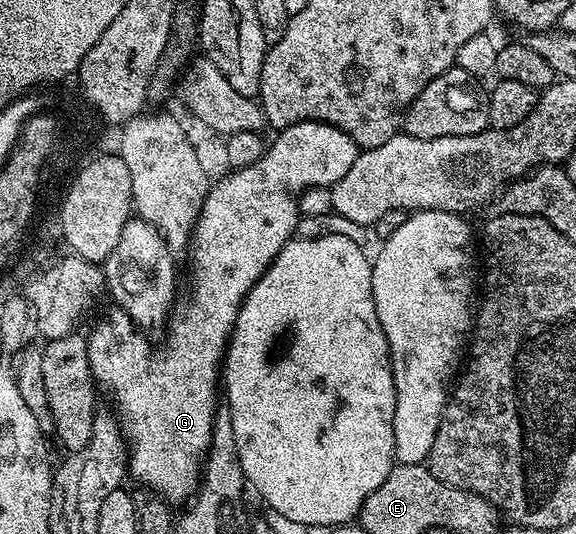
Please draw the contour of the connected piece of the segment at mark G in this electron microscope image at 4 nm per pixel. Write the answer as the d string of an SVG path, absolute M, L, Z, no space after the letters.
M306 120L305 122L297 122L293 126L282 129L278 133L279 136L275 141L266 145L263 157L253 166L248 168L236 168L228 171L228 176L223 176L219 181L212 183L207 190L207 196L203 199L203 205L199 211L199 217L195 223L195 231L193 239L189 245L189 257L191 256L191 268L195 271L195 289L191 292L191 305L188 306L187 312L183 308L176 307L170 313L169 323L166 325L167 341L156 350L155 356L151 353L151 344L146 335L140 329L136 328L135 323L129 318L129 314L125 314L125 310L118 306L111 306L111 309L92 326L91 332L86 333L87 337L87 353L89 354L89 370L91 378L95 381L100 389L103 388L107 392L111 392L111 396L115 399L114 411L117 413L117 419L125 433L126 439L129 441L129 476L135 479L136 485L142 486L144 489L151 489L152 492L158 493L166 501L177 506L182 500L190 501L195 496L200 485L201 469L204 466L204 459L211 445L211 435L213 434L214 410L217 401L221 396L221 369L225 363L225 353L231 338L231 331L235 328L237 322L237 314L239 307L243 304L243 299L249 294L249 290L253 290L253 286L265 274L265 270L277 258L277 254L285 247L288 240L296 235L296 221L294 219L287 220L287 216L283 213L283 208L279 204L275 204L275 200L271 196L279 196L288 188L294 194L303 192L304 189L323 187L330 189L341 178L345 178L345 174L349 174L349 166L353 166L353 162L360 154L360 148L353 142L353 138L349 138L349 134L345 134L339 128L334 128L331 124L322 124L316 120Z

